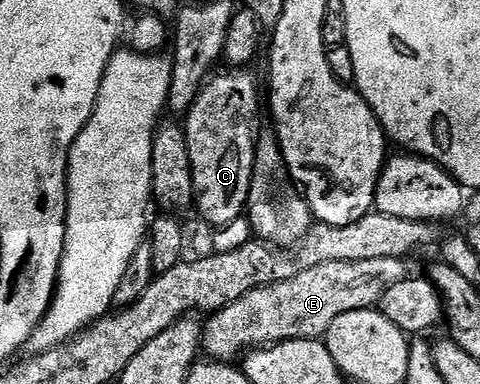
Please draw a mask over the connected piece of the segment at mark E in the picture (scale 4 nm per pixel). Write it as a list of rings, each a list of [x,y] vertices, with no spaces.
[[[375,258],[366,262],[329,262],[315,267],[302,269],[291,279],[282,284],[270,284],[265,288],[258,288],[245,294],[229,306],[212,312],[206,317],[203,326],[203,341],[201,348],[212,361],[231,362],[242,357],[248,350],[258,350],[273,344],[284,344],[286,340],[300,339],[308,334],[310,339],[322,339],[333,324],[335,318],[341,314],[351,313],[353,310],[372,308],[378,305],[388,290],[407,278],[406,263],[403,260],[391,258]]]

